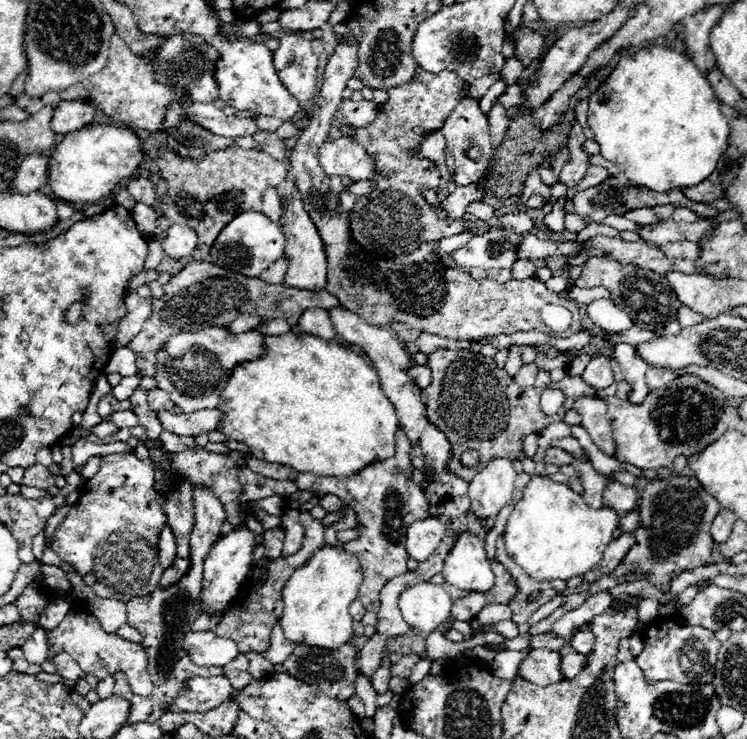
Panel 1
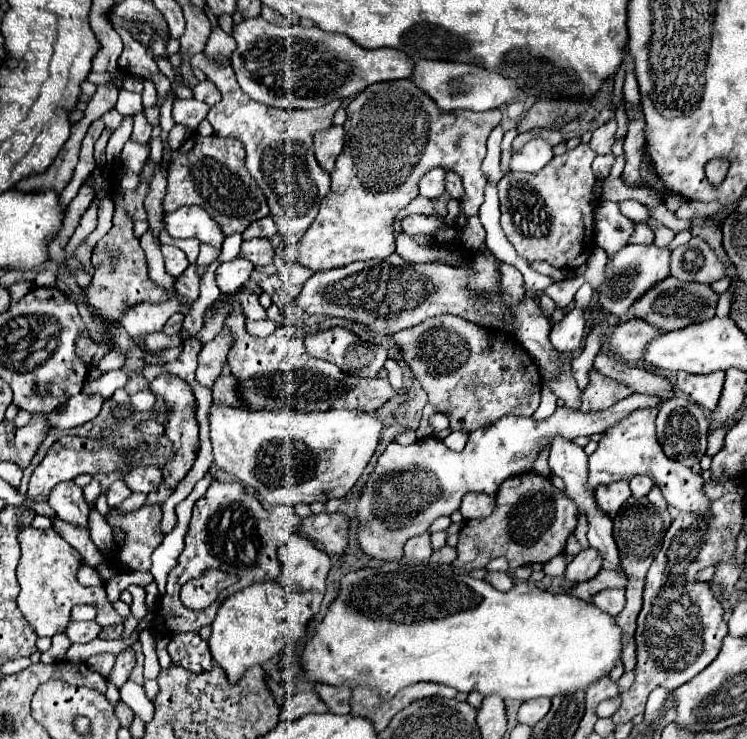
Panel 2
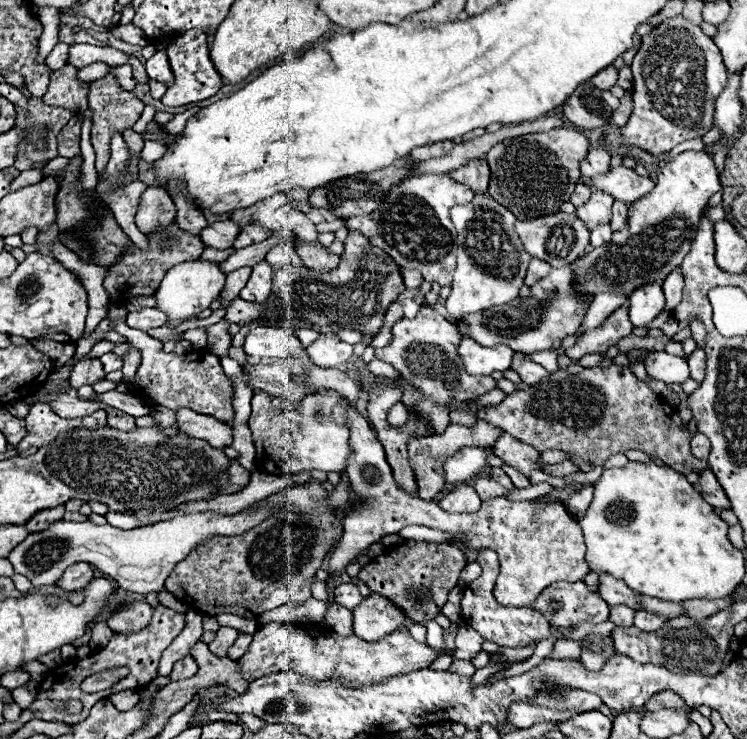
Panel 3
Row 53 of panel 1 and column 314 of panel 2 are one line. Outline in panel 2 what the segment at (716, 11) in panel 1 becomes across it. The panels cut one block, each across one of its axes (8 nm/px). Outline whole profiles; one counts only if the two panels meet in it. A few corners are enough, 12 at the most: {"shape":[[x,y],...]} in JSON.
{"shape":[[314,690],[292,696],[280,720],[296,720],[310,712],[328,712]]}

